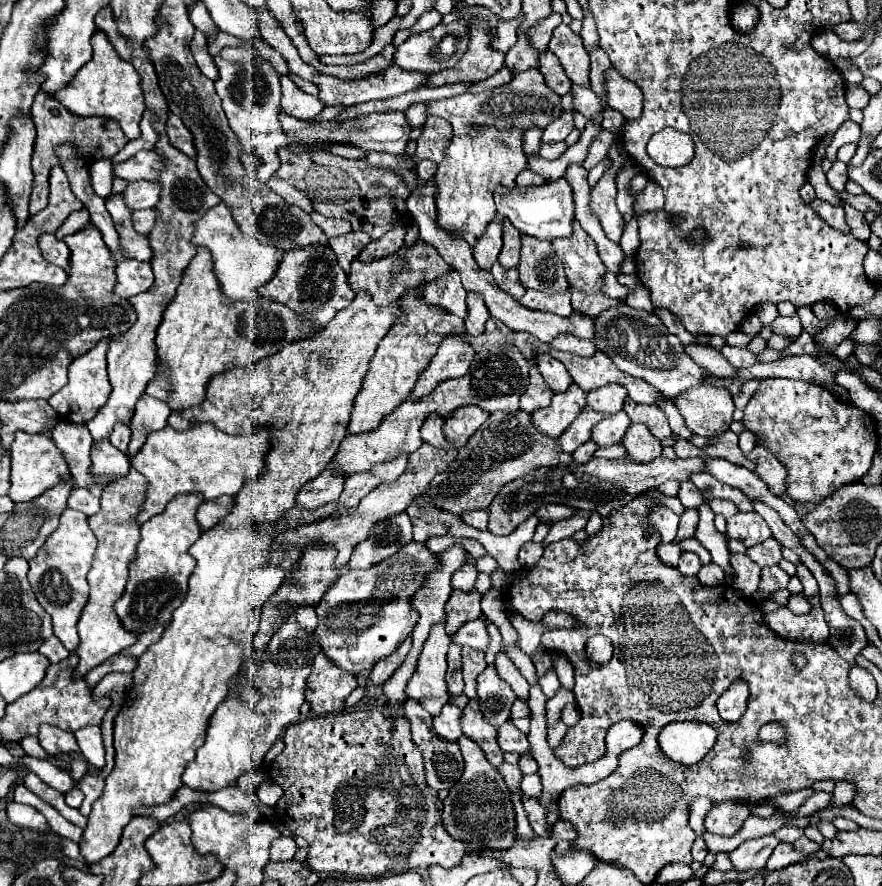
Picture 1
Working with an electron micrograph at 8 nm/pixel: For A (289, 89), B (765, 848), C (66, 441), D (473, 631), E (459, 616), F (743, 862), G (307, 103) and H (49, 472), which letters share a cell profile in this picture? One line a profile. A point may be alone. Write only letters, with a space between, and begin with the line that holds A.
A G
B F
C
D
E
H

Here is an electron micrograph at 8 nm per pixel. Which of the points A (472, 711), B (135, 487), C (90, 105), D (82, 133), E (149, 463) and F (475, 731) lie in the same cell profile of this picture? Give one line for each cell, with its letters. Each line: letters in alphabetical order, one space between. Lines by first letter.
A F
B
C
D
E

